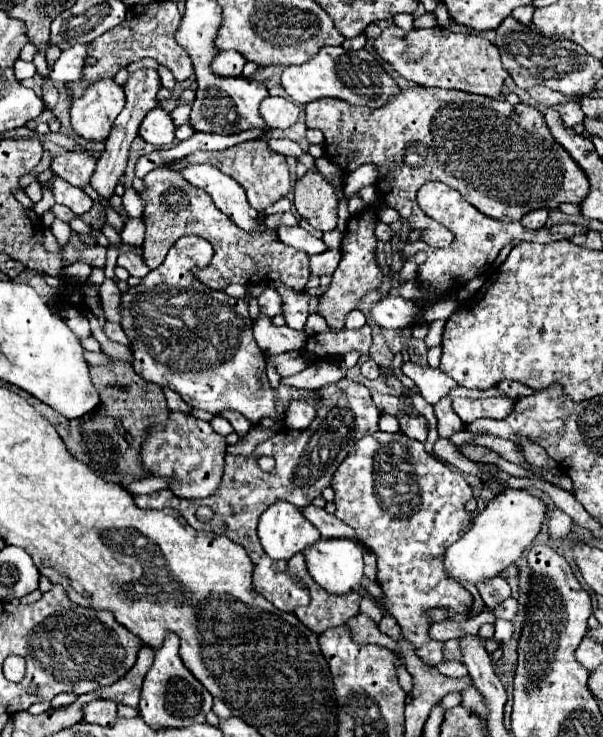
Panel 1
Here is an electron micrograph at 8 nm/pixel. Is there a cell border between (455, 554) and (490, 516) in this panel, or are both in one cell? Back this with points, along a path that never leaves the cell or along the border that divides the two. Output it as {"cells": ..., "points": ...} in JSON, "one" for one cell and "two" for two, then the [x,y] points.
{"cells":"one","points":[[476,538]]}

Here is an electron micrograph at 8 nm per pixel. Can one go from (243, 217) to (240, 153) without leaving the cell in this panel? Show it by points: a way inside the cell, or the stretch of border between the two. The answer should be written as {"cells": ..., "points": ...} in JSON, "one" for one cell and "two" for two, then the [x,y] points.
{"cells":"two","points":[[187,162],[211,164],[219,168],[224,174],[231,176],[245,190],[250,206],[260,211]]}

